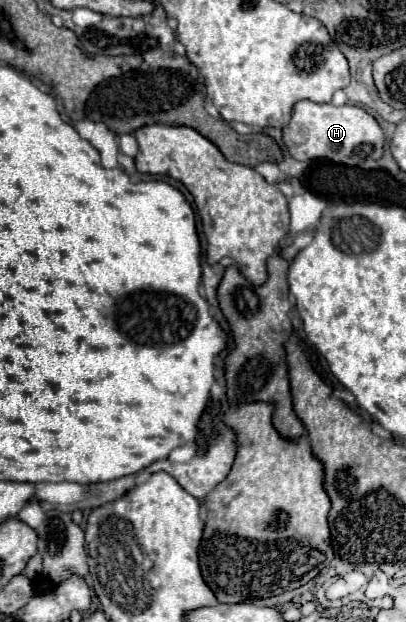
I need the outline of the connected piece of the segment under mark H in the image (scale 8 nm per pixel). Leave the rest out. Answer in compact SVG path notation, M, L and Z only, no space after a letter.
M299 101L289 125L283 129L283 141L291 155L299 161L325 157L335 163L355 167L365 159L379 159L383 155L385 135L377 119L357 105L335 107L331 103L319 105L313 101Z

